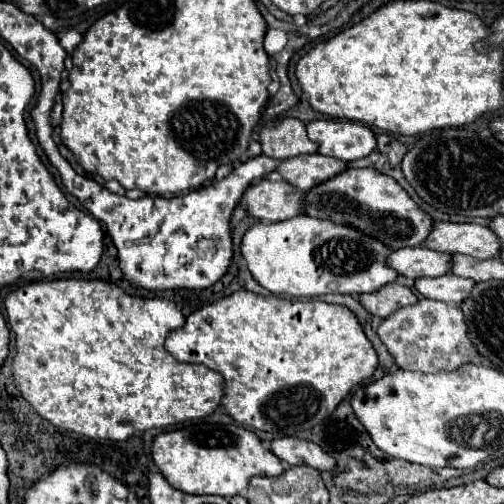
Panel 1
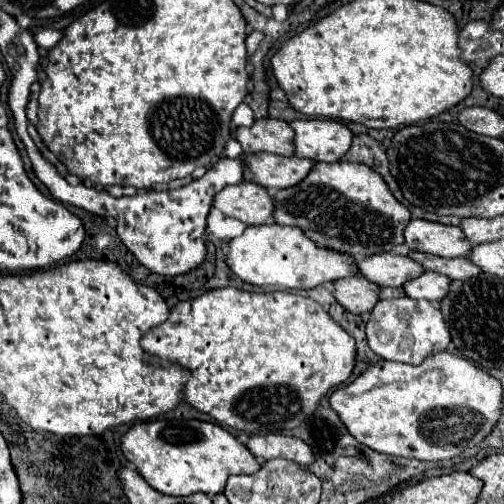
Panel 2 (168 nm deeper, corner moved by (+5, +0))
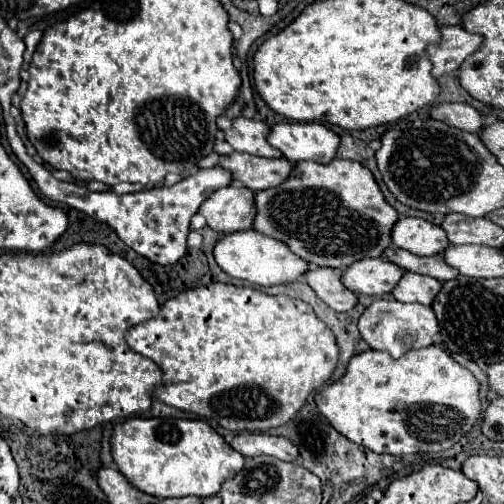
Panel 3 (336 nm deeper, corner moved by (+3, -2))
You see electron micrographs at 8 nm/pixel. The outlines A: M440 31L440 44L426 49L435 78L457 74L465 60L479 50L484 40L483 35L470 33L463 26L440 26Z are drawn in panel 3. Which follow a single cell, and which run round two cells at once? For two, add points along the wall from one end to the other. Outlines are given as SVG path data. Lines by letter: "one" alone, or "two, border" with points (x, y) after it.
A: one

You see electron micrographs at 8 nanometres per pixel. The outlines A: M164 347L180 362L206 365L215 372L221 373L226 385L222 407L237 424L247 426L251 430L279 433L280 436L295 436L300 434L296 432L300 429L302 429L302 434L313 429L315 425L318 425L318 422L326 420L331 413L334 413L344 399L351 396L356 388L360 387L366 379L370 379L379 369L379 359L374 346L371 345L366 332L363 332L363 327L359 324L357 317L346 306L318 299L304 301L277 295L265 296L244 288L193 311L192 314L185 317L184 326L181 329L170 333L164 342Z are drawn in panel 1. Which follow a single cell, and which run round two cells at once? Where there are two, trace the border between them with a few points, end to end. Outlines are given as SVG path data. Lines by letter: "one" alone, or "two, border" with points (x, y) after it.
A: one

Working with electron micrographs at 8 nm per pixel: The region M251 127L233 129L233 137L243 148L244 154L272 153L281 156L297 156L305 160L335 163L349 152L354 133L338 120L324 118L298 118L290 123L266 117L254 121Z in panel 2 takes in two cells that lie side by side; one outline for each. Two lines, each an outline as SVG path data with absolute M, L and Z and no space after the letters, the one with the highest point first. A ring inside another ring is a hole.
M266 117L254 121L251 127L233 129L233 137L243 148L244 154L272 153L294 156L294 132L287 122Z
M304 117L288 125L294 132L294 156L313 162L335 163L351 148L354 133L341 121Z

